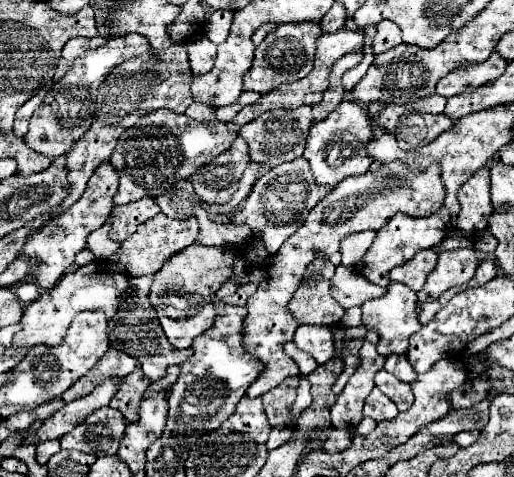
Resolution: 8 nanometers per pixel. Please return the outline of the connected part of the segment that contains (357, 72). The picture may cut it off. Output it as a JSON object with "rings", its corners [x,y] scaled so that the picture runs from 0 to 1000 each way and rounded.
{"rings":[[[714,57],[714,78],[710,78],[710,124],[691,143],[673,149],[665,164],[665,180],[671,191],[683,191],[687,178],[695,170],[702,170],[702,161],[714,153],[716,143],[720,140],[718,132],[726,128],[726,107],[722,107],[722,90],[726,90],[726,73],[730,73],[730,57]]]}

